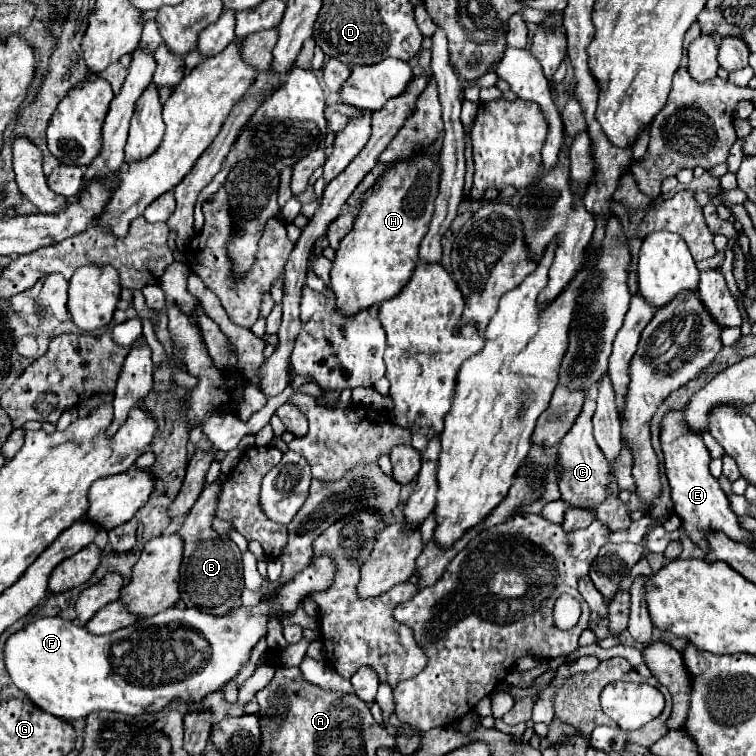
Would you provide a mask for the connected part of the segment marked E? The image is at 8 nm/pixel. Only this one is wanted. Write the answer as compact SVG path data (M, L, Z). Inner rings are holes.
M681 410L669 412L663 418L663 422L661 422L661 448L665 454L665 474L669 478L671 496L673 496L673 504L675 504L673 510L681 516L683 530L687 532L687 536L705 554L709 554L707 542L703 542L703 534L707 534L707 530L719 530L719 532L727 534L729 538L735 538L735 540L747 544L749 542L747 538L751 538L753 534L739 524L739 518L731 510L729 498L723 492L719 480L709 474L711 456L703 444L701 434L687 430L687 422L683 422Z

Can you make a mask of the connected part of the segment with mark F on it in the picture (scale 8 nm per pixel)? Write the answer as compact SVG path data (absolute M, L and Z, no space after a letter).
M321 556L315 560L315 566L305 568L289 584L285 584L279 590L279 594L271 600L271 604L257 604L253 608L235 606L225 616L219 616L219 618L199 612L195 608L185 608L185 610L169 608L151 618L139 620L137 626L127 626L117 632L101 636L93 635L85 628L79 628L75 622L63 620L59 616L39 618L33 624L27 624L23 630L9 636L3 648L5 666L7 666L7 672L13 684L19 690L23 690L27 698L33 700L35 706L63 720L85 718L87 714L97 712L97 710L123 712L129 716L137 716L143 712L157 712L165 704L169 704L173 698L199 700L205 694L223 688L239 672L241 664L247 662L249 650L267 632L271 608L275 608L279 616L293 612L297 604L303 598L307 598L311 592L325 590L333 582L333 572L335 572L335 566L331 558Z

